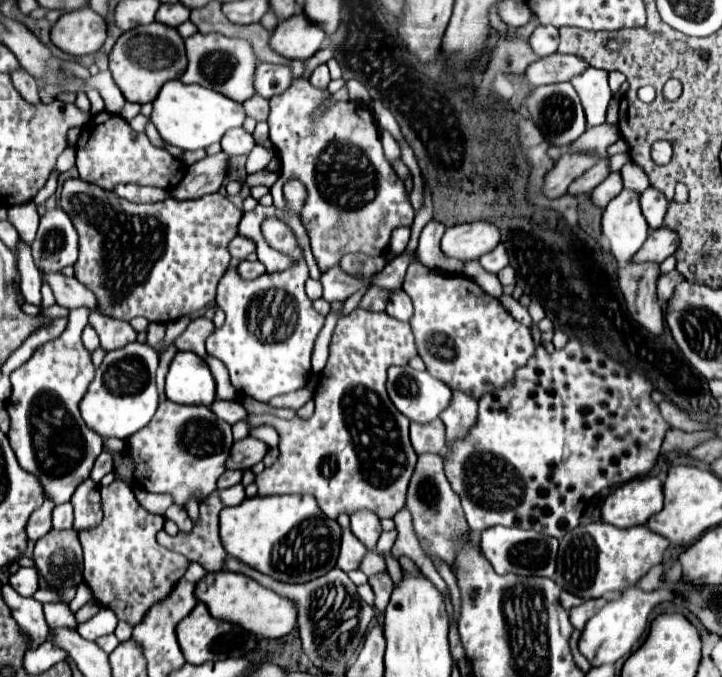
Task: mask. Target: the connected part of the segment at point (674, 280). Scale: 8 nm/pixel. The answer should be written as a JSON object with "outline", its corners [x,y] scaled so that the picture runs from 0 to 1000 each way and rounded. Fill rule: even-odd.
{"outline":[[[935,399],[927,402],[927,405],[916,405],[916,408],[910,411],[910,440],[913,440],[916,449],[924,449],[927,437],[932,434],[935,419],[940,419],[943,414],[946,414],[946,408],[938,405]]]}

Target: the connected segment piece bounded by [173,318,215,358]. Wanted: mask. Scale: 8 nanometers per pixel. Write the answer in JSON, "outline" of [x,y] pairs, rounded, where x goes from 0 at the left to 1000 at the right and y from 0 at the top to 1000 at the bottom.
{"outline":[[[270,470],[265,473],[265,479],[259,482],[259,487],[240,505],[240,511],[245,517],[262,517],[270,520],[278,529],[287,529],[287,517],[284,517],[284,499],[295,490],[295,476],[287,470]]]}

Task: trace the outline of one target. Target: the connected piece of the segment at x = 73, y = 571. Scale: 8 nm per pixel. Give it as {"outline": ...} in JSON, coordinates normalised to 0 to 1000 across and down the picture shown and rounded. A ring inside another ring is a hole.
{"outline":[[[71,783],[57,798],[48,801],[46,830],[62,860],[84,874],[84,869],[101,869],[115,860],[112,851],[112,804],[107,786],[79,786]]]}

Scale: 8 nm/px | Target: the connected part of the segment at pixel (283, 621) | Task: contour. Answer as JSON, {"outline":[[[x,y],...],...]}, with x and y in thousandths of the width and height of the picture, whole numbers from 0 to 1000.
{"outline":[[[312,842],[303,848],[287,848],[284,857],[278,857],[278,866],[273,866],[273,883],[287,892],[295,910],[334,922],[339,931],[356,939],[392,942],[406,928],[411,928],[411,892],[406,886],[386,880],[384,874],[331,845]]]}

